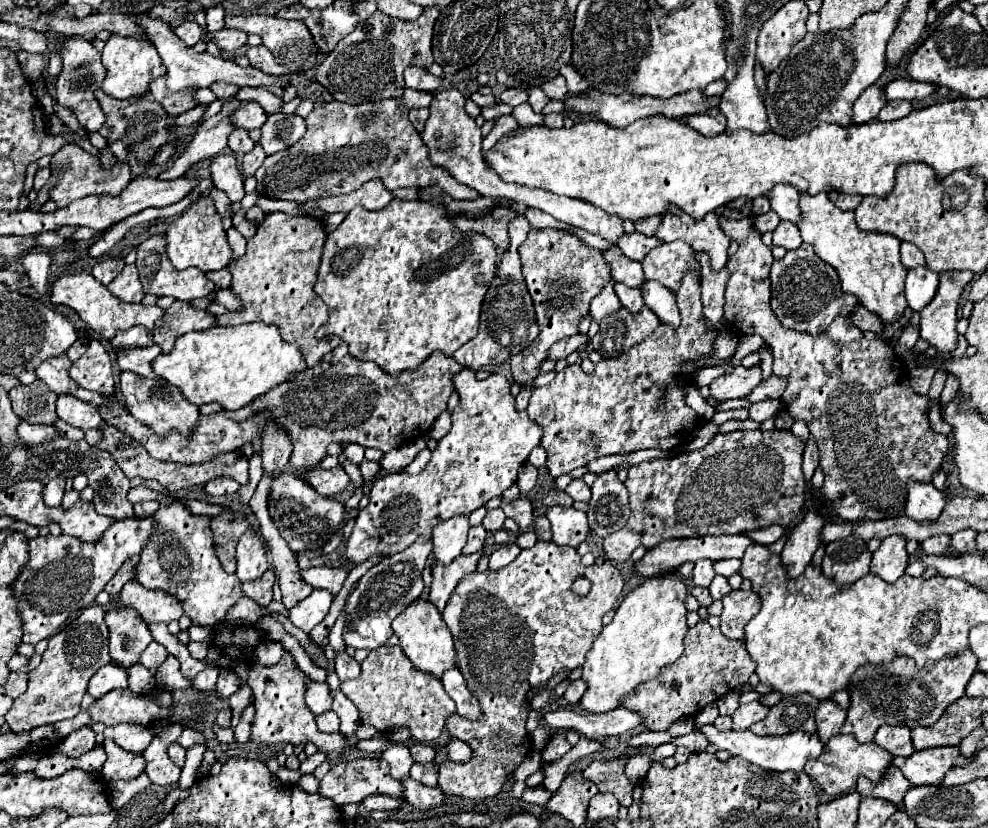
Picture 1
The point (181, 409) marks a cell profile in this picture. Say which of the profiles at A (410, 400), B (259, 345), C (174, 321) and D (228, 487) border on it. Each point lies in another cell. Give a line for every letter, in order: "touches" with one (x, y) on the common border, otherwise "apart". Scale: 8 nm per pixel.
A: touches (152, 430)
B: touches (179, 390)
C: apart
D: apart

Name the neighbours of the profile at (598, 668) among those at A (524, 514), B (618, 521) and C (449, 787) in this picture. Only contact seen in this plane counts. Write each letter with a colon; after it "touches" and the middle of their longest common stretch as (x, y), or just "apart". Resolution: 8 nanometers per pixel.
A: apart
B: apart
C: touches (591, 646)

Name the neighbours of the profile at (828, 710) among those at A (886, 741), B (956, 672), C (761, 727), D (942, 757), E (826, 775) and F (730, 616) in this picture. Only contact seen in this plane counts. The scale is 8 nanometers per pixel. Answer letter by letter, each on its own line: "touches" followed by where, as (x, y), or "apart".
A: apart
B: touches (845, 721)
C: touches (814, 717)
D: apart
E: touches (831, 738)
F: apart

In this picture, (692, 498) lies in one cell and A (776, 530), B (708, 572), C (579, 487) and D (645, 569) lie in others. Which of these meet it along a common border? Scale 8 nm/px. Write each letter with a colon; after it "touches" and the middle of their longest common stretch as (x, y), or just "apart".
A: touches (766, 527)
B: apart
C: apart
D: touches (695, 536)

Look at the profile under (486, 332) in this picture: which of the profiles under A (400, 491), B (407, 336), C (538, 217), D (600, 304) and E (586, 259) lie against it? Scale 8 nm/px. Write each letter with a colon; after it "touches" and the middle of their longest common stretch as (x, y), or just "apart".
A: touches (470, 368)
B: touches (480, 309)
C: touches (527, 220)
D: apart
E: touches (529, 295)

